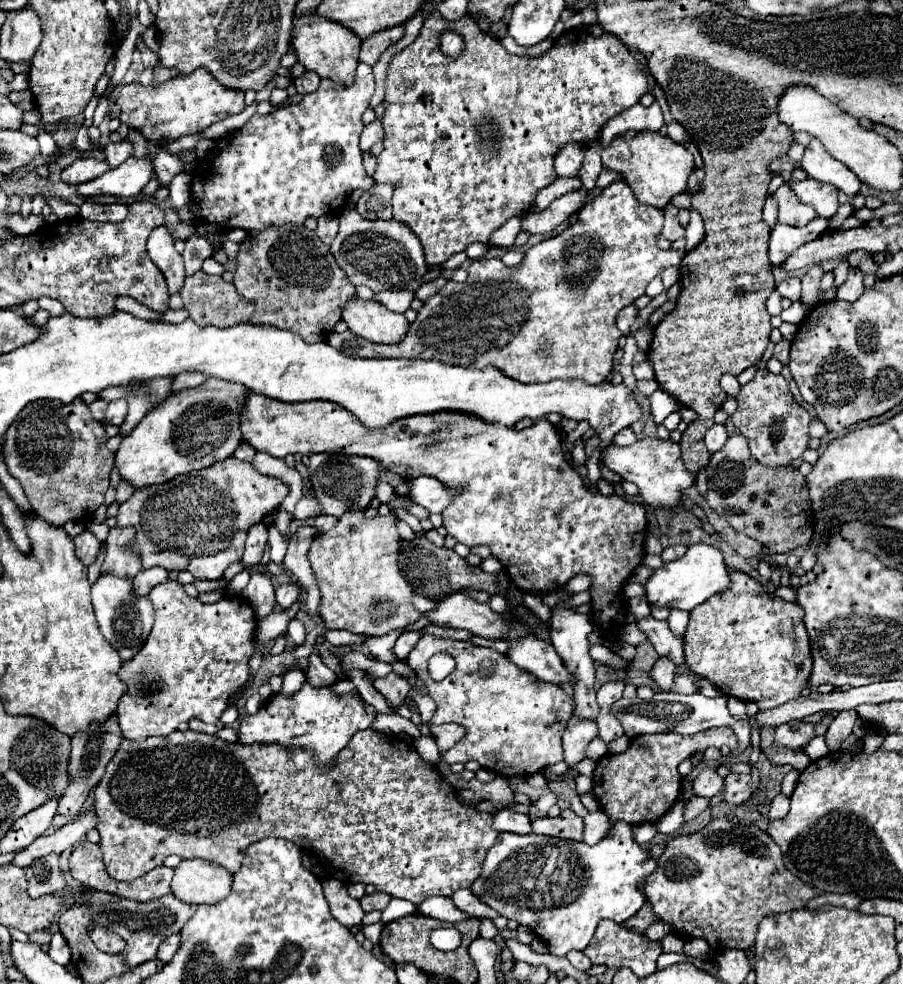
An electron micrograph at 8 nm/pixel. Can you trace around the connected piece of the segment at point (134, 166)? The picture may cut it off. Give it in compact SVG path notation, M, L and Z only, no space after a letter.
M147 140L147 156L135 158L131 156L125 164L111 168L103 176L85 182L77 188L81 196L99 196L99 194L113 194L113 196L137 196L153 176L153 156L159 150L159 144L149 144Z

